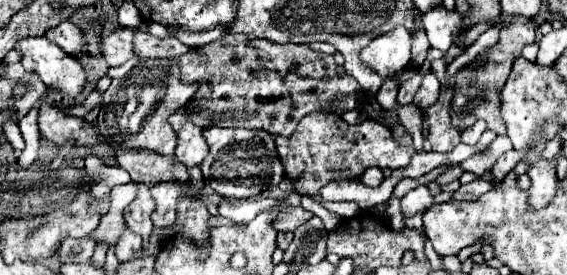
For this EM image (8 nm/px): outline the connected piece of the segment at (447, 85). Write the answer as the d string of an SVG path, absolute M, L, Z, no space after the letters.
M454 79L442 81L442 91L440 99L430 105L424 113L428 115L428 141L432 143L432 151L452 151L460 143L460 133L462 129L454 127L450 123L450 101L452 101L452 89L454 89Z

